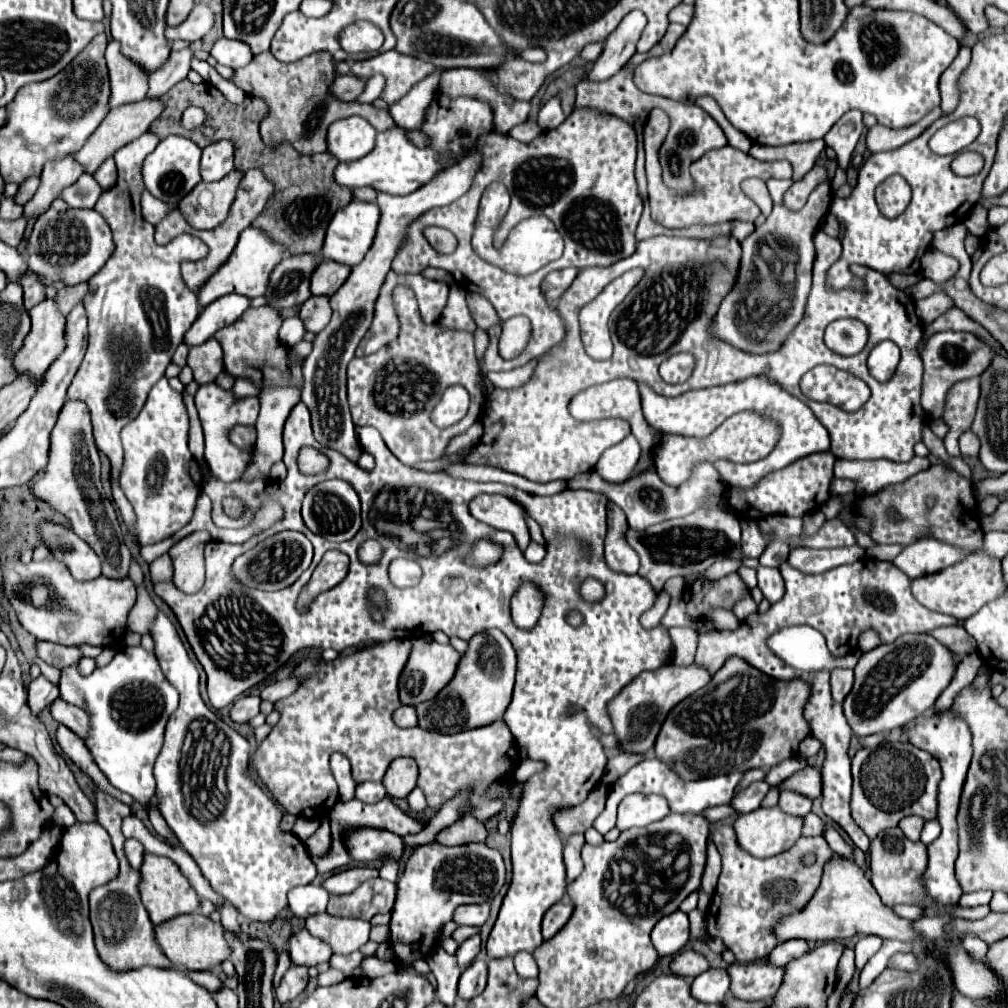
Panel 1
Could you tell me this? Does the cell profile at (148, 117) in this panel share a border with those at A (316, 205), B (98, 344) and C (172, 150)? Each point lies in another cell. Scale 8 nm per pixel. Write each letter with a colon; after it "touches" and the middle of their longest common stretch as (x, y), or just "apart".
A: touches (160, 114)
B: touches (129, 141)
C: apart

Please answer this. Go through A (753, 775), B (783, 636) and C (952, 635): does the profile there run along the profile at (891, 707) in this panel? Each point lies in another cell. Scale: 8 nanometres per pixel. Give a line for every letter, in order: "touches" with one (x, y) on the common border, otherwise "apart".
A: apart
B: touches (857, 661)
C: touches (939, 642)

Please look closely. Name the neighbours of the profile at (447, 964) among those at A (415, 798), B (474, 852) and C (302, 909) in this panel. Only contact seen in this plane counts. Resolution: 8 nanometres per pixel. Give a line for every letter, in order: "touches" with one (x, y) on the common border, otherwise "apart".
A: apart
B: touches (432, 951)
C: apart

